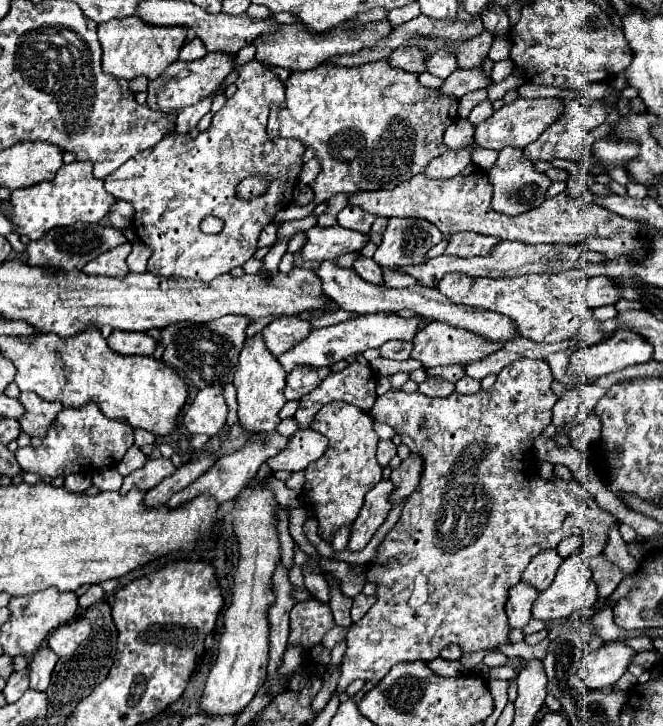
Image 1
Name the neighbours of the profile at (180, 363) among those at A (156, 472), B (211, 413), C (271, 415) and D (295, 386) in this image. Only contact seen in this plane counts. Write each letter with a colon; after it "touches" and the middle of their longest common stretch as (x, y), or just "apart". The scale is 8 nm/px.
A: apart
B: touches (211, 384)
C: touches (237, 359)
D: apart

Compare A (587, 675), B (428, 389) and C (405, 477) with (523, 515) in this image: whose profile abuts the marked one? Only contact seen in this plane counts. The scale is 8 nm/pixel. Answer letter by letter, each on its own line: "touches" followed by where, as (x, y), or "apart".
A: apart
B: touches (434, 397)
C: touches (421, 472)

